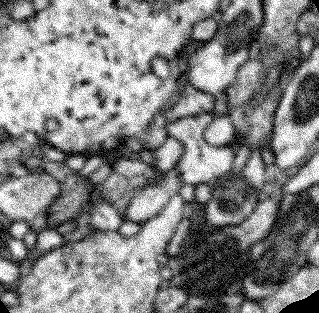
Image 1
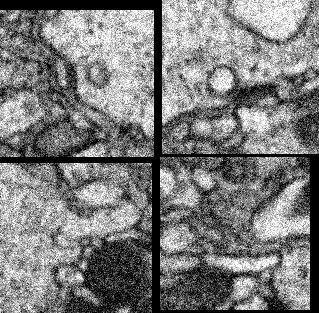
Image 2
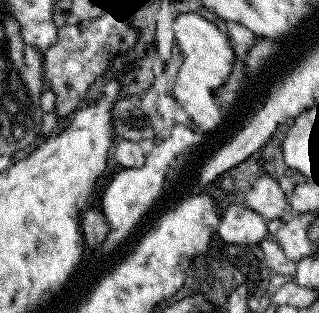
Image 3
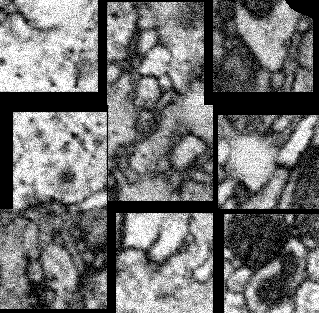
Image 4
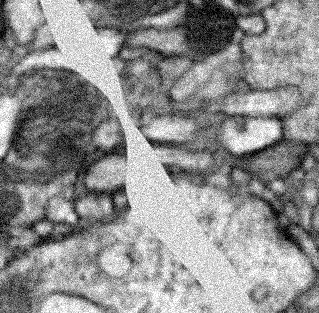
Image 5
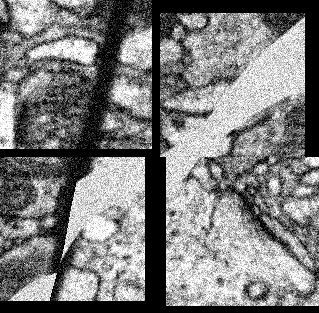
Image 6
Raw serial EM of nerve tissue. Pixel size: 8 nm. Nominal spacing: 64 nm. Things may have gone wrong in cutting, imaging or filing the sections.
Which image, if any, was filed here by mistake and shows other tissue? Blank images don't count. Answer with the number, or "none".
3

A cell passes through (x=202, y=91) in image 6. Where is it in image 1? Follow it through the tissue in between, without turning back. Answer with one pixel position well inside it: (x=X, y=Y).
(x=146, y=203)

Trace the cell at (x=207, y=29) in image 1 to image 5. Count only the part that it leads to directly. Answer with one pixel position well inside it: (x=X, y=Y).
(x=21, y=238)

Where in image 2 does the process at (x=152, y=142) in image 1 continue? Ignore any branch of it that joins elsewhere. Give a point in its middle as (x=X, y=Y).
(x=180, y=131)

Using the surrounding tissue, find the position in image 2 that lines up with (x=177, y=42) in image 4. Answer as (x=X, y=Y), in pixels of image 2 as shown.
(x=279, y=132)

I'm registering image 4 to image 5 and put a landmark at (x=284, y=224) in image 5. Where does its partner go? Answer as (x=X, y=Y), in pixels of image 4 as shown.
(x=51, y=206)

